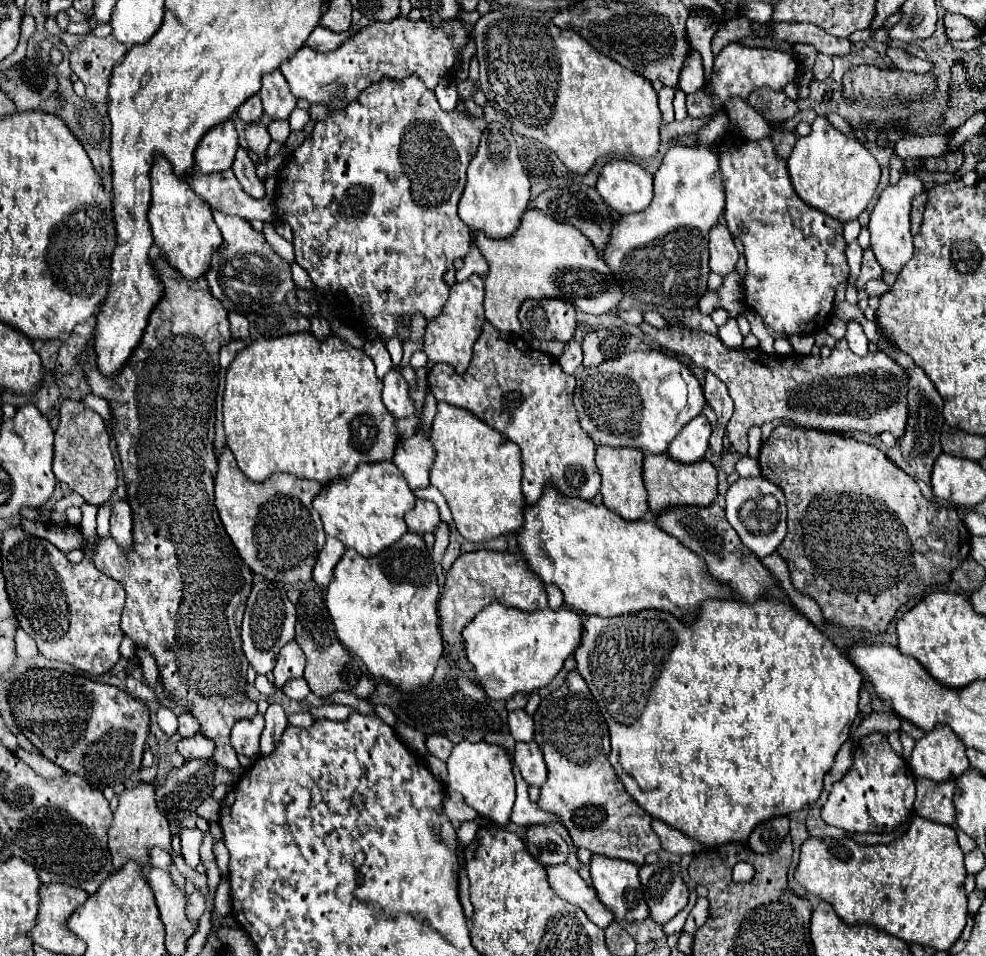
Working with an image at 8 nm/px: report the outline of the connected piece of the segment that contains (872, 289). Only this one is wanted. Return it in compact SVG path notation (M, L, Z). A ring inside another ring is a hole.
M882 276L876 279L870 280L866 286L865 291L869 297L881 297L886 292L889 292L891 287L889 287L882 279Z

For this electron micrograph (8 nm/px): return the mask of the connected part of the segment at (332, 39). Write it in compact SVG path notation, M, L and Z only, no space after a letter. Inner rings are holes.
M315 26L315 30L309 34L307 38L307 46L317 50L317 52L329 52L329 50L335 50L337 46L343 44L345 38L351 36L351 30L345 32L345 34L335 34L335 32L329 32L325 26Z

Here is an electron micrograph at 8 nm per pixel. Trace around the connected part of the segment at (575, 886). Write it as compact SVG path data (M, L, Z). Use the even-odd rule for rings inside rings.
M557 864L557 866L543 866L549 878L549 884L553 886L555 894L565 898L567 902L579 906L585 910L589 920L597 924L599 928L605 928L613 914L597 900L595 892L585 884L585 880L579 876L577 870L573 870L569 864Z

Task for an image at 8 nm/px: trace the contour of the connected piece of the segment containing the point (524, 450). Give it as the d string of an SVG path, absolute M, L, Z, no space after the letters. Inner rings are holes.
M485 322L473 346L469 370L459 374L453 366L441 362L431 368L427 384L439 402L469 410L521 448L521 486L527 506L537 504L547 486L553 486L563 496L581 500L591 500L599 492L601 476L595 466L595 444L581 430L571 398L575 376L565 374L555 358L529 348L523 338L499 332Z

